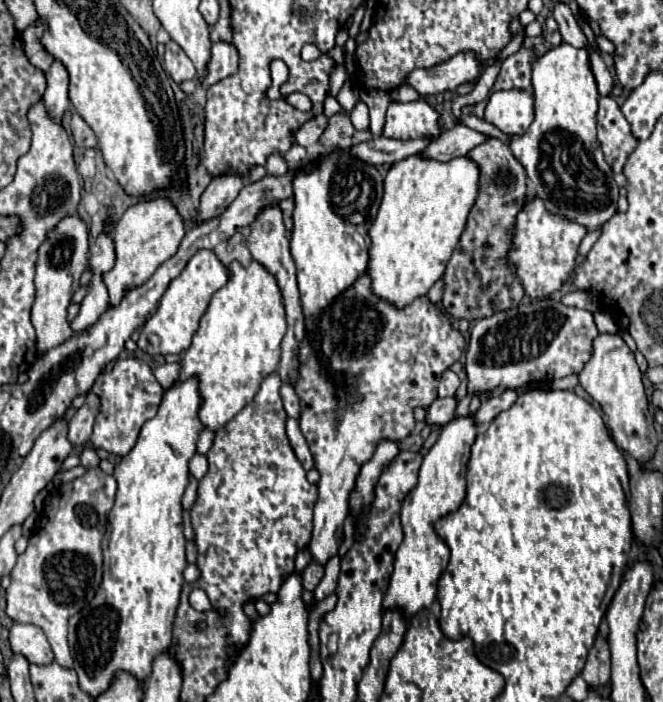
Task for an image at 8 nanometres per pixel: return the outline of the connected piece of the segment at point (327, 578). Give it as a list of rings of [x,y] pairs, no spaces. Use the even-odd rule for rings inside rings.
[[[335,555],[325,566],[324,576],[313,591],[315,602],[320,602],[335,591],[340,571],[340,557]]]

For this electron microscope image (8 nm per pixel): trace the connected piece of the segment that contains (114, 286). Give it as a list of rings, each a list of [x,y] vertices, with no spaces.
[[[149,199],[137,203],[135,207],[129,207],[113,231],[115,265],[111,271],[101,275],[109,293],[109,305],[111,307],[119,305],[131,287],[143,285],[163,261],[171,259],[183,235],[185,235],[183,221],[177,209],[167,199]]]

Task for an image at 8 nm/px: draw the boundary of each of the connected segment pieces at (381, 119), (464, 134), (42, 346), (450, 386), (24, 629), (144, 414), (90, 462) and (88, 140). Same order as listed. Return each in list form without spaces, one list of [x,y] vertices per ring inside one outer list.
[[[363,89],[361,91],[361,101],[369,107],[369,113],[371,113],[371,127],[369,127],[369,131],[373,135],[381,135],[385,124],[389,95],[387,93],[379,93],[375,89],[369,89],[369,91]]]
[[[459,123],[453,129],[443,131],[439,141],[433,141],[423,153],[427,153],[427,157],[435,157],[437,161],[449,161],[453,157],[467,155],[473,147],[481,145],[487,139],[489,137],[485,133],[479,133],[479,131]]]
[[[79,215],[65,217],[55,231],[49,233],[47,241],[39,247],[37,259],[37,275],[35,275],[35,303],[31,307],[31,323],[35,327],[35,347],[37,357],[45,355],[55,345],[67,341],[73,335],[73,329],[67,321],[67,307],[73,299],[73,293],[79,289],[81,273],[87,267],[87,251],[89,251],[89,233],[87,225]]]
[[[447,369],[447,371],[443,373],[443,377],[441,377],[441,383],[439,383],[439,397],[455,395],[457,387],[459,387],[459,377],[457,377],[451,369]]]
[[[15,623],[11,627],[9,643],[11,643],[11,649],[19,649],[19,653],[23,653],[29,659],[29,663],[47,665],[53,661],[51,645],[49,645],[45,633],[41,631],[41,627],[37,627],[37,625]]]
[[[121,359],[113,365],[111,371],[105,371],[97,377],[93,393],[101,399],[101,411],[95,419],[91,443],[95,449],[107,449],[113,455],[127,455],[131,451],[131,445],[135,445],[139,437],[139,429],[145,421],[153,419],[157,415],[157,409],[161,405],[163,387],[157,383],[151,367],[141,359]]]
[[[93,447],[81,449],[79,459],[81,459],[81,465],[83,465],[85,469],[91,469],[91,467],[97,467],[97,465],[99,465],[99,457],[97,457],[97,453],[95,453]]]
[[[73,113],[73,119],[71,119],[71,133],[73,133],[73,139],[75,139],[77,147],[81,147],[81,149],[97,147],[95,133],[91,131],[91,127],[77,113]]]

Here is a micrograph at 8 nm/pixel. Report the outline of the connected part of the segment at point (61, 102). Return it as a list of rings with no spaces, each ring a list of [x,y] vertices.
[[[53,61],[47,71],[47,91],[43,95],[43,101],[51,117],[61,119],[63,113],[67,111],[69,107],[67,87],[69,87],[69,73],[65,65],[61,61]]]

